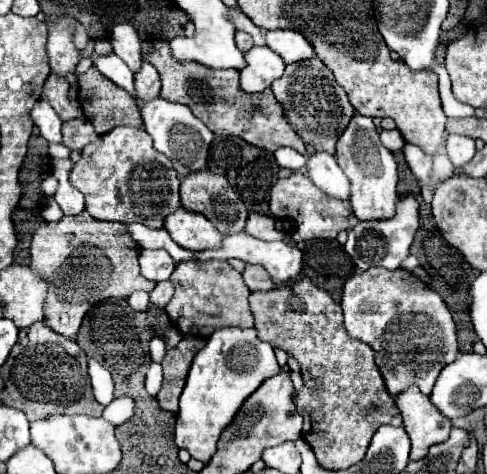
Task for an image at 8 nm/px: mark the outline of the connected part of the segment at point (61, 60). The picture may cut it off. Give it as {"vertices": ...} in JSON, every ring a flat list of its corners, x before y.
{"vertices":[[60,16,54,24,48,26,48,58,52,74,66,76,68,72,74,72,76,64,80,62,80,52,72,44,72,28,70,20,66,16]]}

